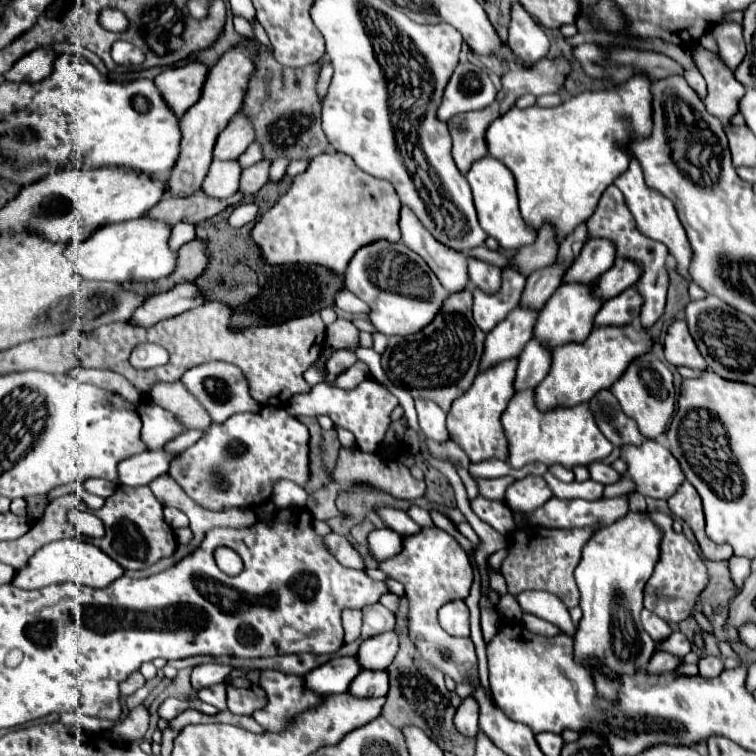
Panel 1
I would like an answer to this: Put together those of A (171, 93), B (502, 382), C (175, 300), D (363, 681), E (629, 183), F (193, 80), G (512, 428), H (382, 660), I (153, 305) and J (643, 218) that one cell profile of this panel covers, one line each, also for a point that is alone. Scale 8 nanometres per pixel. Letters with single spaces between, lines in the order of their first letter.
A F
B
C I
D
E J
G
H

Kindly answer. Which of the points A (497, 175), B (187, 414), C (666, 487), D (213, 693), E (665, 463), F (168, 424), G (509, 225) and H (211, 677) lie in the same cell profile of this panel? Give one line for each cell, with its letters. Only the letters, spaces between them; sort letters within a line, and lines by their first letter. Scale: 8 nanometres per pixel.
A G
B
C E
D
F
H

